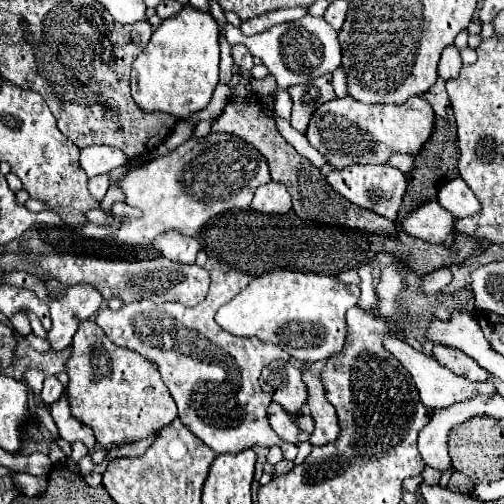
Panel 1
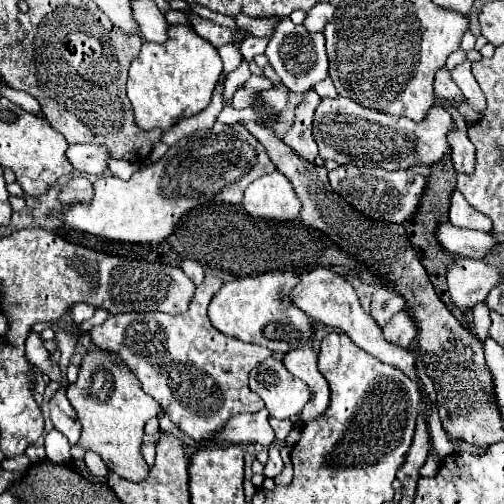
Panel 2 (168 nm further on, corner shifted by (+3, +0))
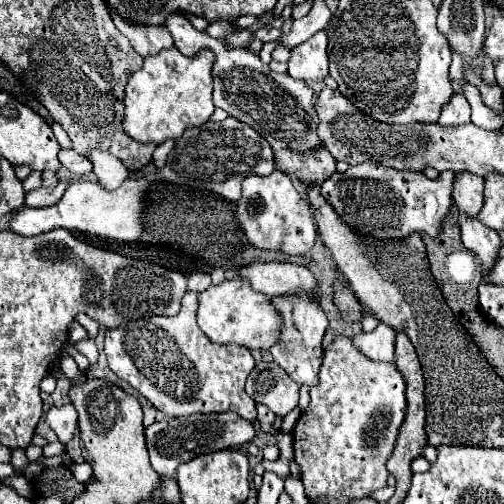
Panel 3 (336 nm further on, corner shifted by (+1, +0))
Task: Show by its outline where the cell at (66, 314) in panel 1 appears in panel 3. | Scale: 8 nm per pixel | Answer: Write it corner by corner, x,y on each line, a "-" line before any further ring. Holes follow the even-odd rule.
78,313
78,315
76,315
76,321
78,321
78,323
80,323
84,329
86,329
88,337
92,337
92,339
94,339
94,337
98,335
98,329
100,329
100,325
98,325
96,321
92,321
90,317
86,317
84,313

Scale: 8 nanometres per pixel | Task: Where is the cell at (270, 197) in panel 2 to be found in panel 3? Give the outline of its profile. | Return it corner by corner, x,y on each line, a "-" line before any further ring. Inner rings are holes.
274,171
266,177
246,177
242,183
242,197
236,201
236,217
252,247
284,251
288,255
306,255
314,247
316,227
312,211
294,181
282,171

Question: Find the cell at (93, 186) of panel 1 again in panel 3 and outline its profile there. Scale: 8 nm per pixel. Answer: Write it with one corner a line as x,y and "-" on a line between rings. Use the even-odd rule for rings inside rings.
60,181
56,187
38,187
26,195
26,207
48,207
60,201
64,189
68,187
66,181

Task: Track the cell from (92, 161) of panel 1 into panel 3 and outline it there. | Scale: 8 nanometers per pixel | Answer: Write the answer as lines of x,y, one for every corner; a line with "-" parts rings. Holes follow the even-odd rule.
60,151
58,153
58,159
60,159
60,163
68,169
68,171
72,171
72,173
78,173
78,175
84,175
84,173
90,173
92,171
92,165
88,163
88,159
84,159
84,157
80,157
76,151

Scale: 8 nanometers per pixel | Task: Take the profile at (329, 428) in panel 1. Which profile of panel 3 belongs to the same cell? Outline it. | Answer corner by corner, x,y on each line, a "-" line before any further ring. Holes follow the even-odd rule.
300,293
298,297
274,297
270,299
274,309
278,309
282,317
282,331
278,337
278,343
268,349
274,363
278,363
296,383
318,383
318,369
324,359
322,349
322,337
328,329
328,317
318,301
314,301
310,295

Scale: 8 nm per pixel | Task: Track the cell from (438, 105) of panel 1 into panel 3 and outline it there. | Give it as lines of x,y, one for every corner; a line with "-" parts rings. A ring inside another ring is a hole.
462,173
456,175
456,189
454,189
454,203
460,213
468,217
476,217
484,205
484,179

